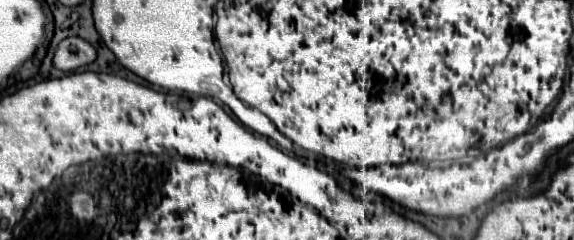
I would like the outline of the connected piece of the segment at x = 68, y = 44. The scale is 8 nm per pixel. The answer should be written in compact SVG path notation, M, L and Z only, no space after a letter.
M82 37L64 39L54 55L54 65L60 71L74 71L96 61L96 49Z

